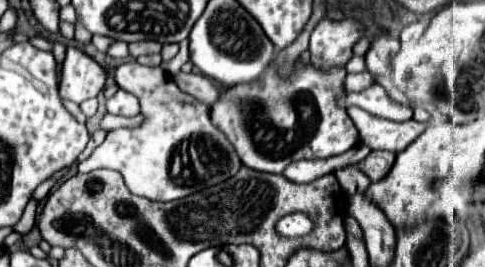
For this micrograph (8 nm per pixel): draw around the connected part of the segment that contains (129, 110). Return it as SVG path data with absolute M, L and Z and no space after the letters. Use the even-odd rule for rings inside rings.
M121 89L111 99L107 99L105 107L107 107L107 113L113 113L113 115L123 115L123 117L139 115L139 101L135 99L135 95Z

